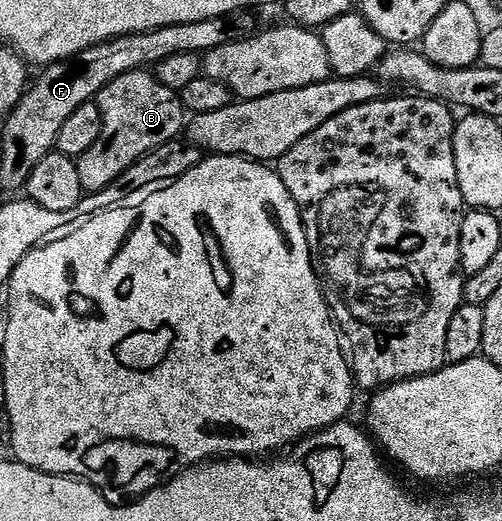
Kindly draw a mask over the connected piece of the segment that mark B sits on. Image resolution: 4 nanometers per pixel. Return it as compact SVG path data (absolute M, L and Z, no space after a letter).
M149 70L127 72L111 80L111 84L107 84L107 88L97 94L95 101L101 110L99 140L95 140L95 144L82 158L76 159L82 191L107 188L107 184L127 172L131 164L155 148L174 141L180 135L177 134L180 130L182 133L183 107L178 91L164 86L156 73Z

